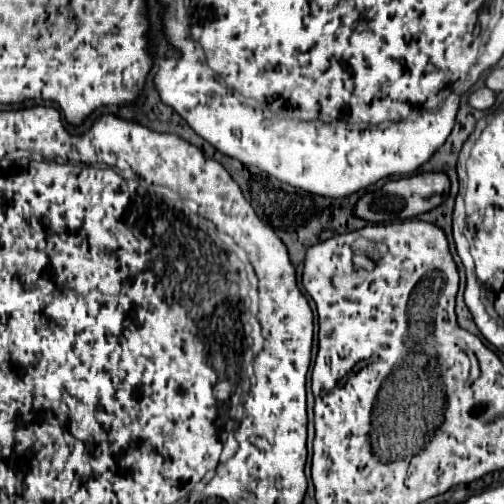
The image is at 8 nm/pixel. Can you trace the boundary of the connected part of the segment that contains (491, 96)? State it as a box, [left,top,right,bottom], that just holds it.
[469,88,495,110]

